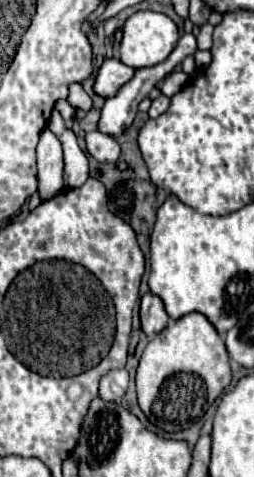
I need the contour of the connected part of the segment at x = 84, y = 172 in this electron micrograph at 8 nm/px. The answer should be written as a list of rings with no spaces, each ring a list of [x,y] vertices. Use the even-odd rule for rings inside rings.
[[[56,110],[51,113],[51,119],[49,119],[47,127],[57,135],[57,139],[63,145],[63,163],[65,163],[63,181],[65,181],[65,187],[71,189],[71,187],[83,185],[89,177],[89,163],[87,163],[85,153],[77,145],[75,133],[65,127],[61,115]]]

